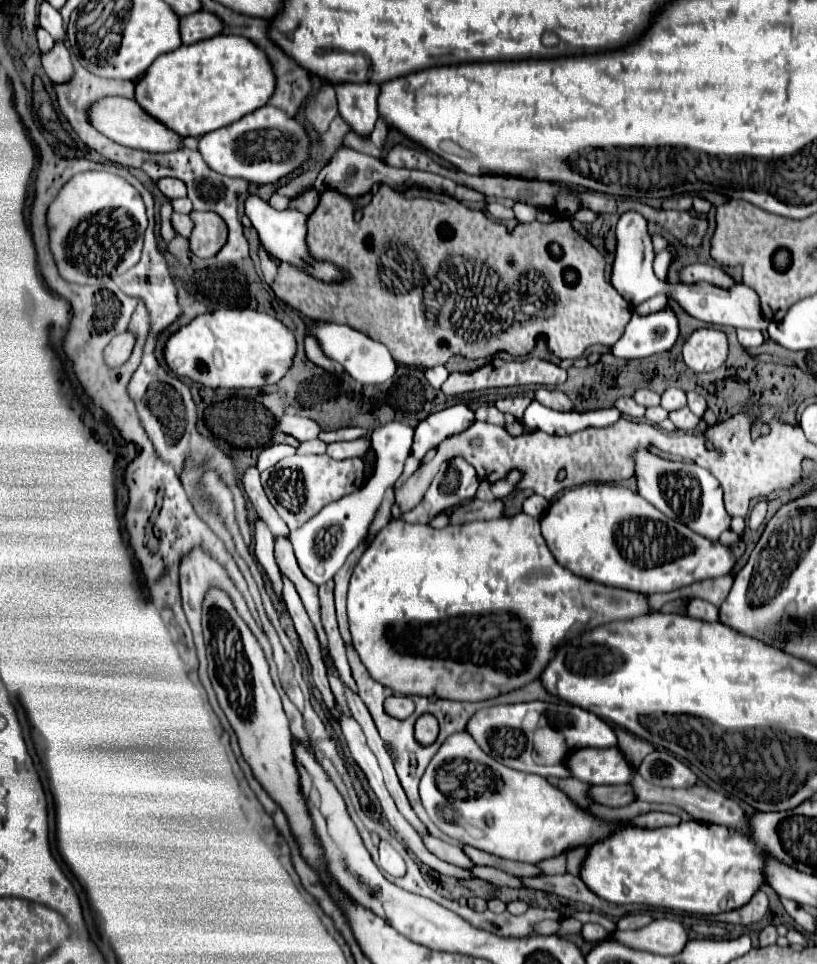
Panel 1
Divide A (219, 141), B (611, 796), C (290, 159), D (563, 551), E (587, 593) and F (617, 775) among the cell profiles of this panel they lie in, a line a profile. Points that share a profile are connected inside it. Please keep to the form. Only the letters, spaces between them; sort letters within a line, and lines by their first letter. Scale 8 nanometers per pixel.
A C
B
D
E
F

